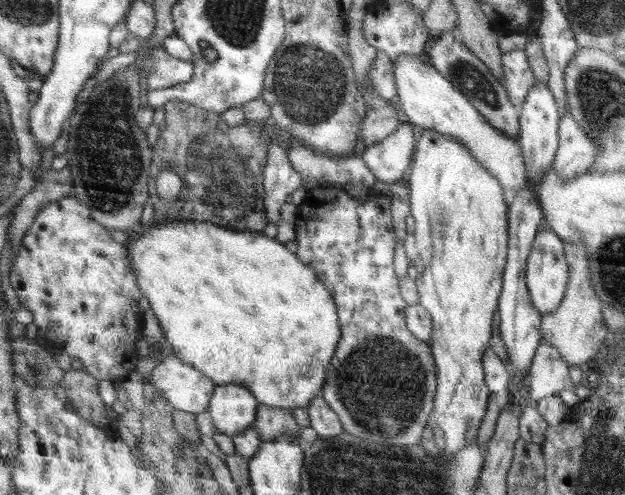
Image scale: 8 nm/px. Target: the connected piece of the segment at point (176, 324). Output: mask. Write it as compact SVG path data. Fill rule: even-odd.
M174 219L157 225L153 224L149 229L142 229L140 226L136 231L130 232L131 235L125 247L131 266L134 266L136 276L139 276L137 282L140 291L144 292L144 298L148 299L152 312L156 315L156 320L166 335L166 342L172 345L173 355L176 358L190 362L196 370L202 371L217 386L233 384L247 387L258 401L266 406L293 410L294 408L308 408L311 405L310 402L322 391L326 378L326 367L338 348L341 336L338 309L336 309L334 298L330 292L326 291L322 282L318 281L311 266L300 262L297 256L284 248L285 244L280 244L276 239L266 238L252 231L231 231L204 221Z

